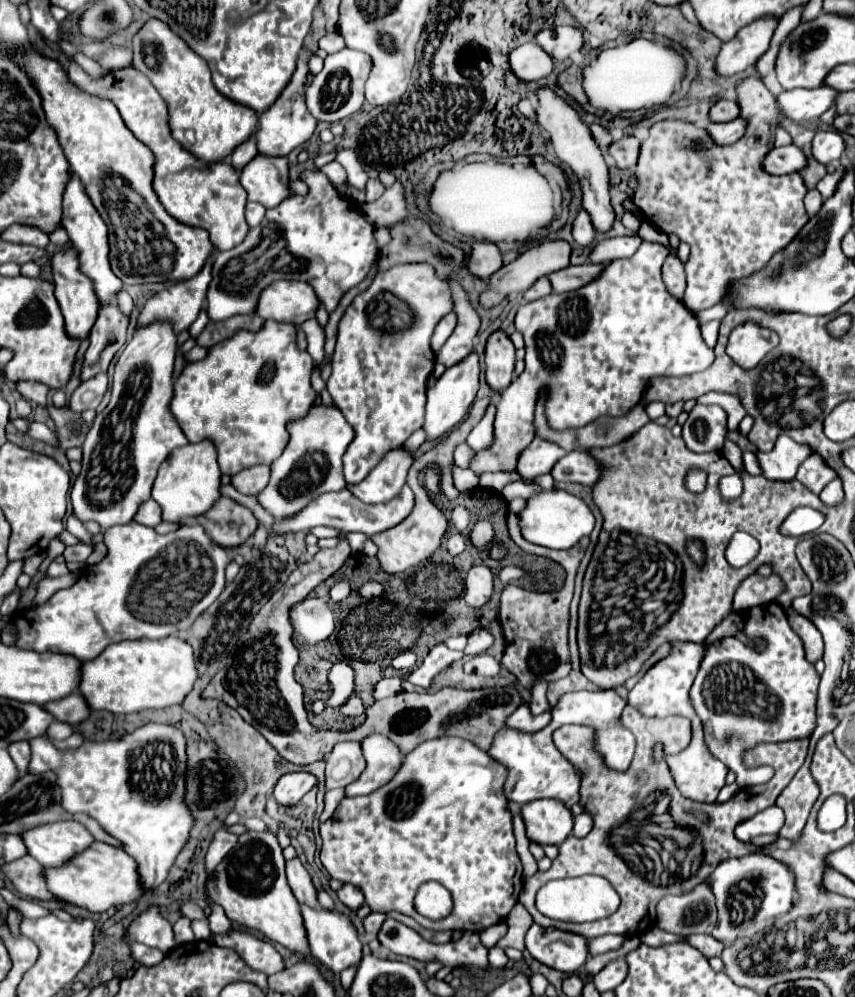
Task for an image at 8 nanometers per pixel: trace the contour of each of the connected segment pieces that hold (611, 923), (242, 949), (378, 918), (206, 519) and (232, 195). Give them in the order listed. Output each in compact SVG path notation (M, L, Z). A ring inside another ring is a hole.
M625 706L621 722L635 734L637 750L635 758L627 772L613 772L609 770L599 756L593 752L593 732L585 726L563 726L553 734L555 746L559 752L575 764L581 772L581 800L579 804L583 810L593 818L593 830L585 838L567 838L559 846L559 856L553 860L547 872L535 872L529 880L525 880L525 888L519 896L519 902L529 910L533 920L539 926L553 926L565 932L581 934L585 938L595 938L603 934L621 934L633 936L641 934L643 930L651 928L655 922L655 906L667 894L685 894L691 892L697 884L705 882L713 868L727 858L739 858L753 852L753 844L739 842L733 831L741 822L753 817L757 812L772 806L781 794L781 790L791 782L795 772L803 766L808 752L809 738L777 742L777 744L759 744L757 748L748 750L743 756L743 763L748 765L748 755L755 756L755 762L763 762L775 768L775 775L763 785L746 786L729 798L727 802L693 802L679 794L675 788L673 776L665 762L653 762L651 750L657 742L665 744L665 754L681 752L691 740L691 724L687 718L681 716L667 716L667 718L647 718L637 712L633 706ZM661 788L661 794L671 798L669 804L669 832L671 834L651 834L651 802L649 798ZM737 796L741 798L741 808L737 808ZM683 810L709 810L711 822L701 824L695 818L687 816ZM669 838L671 842L663 840ZM583 874L599 874L611 882L615 892L621 898L621 904L615 914L603 920L585 923L557 922L543 916L535 908L535 894L537 890L555 878L571 878Z
M229 930L229 934L215 934L217 946L231 948L239 952L239 956L255 970L265 972L267 976L285 968L281 954L267 940L259 940L257 936L243 930Z
M371 912L365 920L363 920L363 926L365 926L365 932L367 934L377 934L379 932L379 928L381 928L381 924L383 924L383 920L385 920L387 916L385 914L375 914L375 912Z
M221 496L217 504L205 516L197 516L195 520L207 532L207 536L221 546L237 546L245 542L257 528L257 520L253 512L229 496Z
M75 62L69 64L67 73L69 79L87 94L111 100L117 106L117 110L121 112L127 128L135 134L135 138L145 142L145 146L151 148L151 152L157 158L153 188L155 188L161 204L173 218L177 218L179 222L183 222L187 226L197 226L197 228L207 230L211 236L211 242L217 250L229 250L229 248L235 248L237 244L241 244L241 240L249 232L249 226L245 222L247 192L239 182L239 172L225 160L213 162L213 166L205 164L203 160L199 160L191 152L187 152L171 136L167 102L153 88L153 84L149 82L149 78L145 74L141 74L141 72L137 72L137 68L129 66L129 68L109 72L107 76L103 76L99 80L93 80Z

